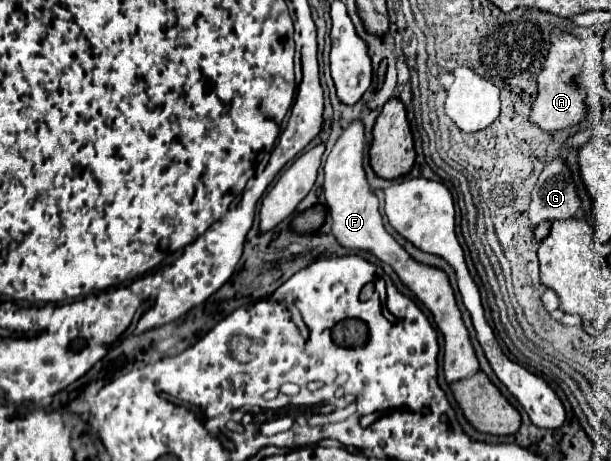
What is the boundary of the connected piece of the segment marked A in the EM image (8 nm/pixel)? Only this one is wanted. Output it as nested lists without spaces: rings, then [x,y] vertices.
[[[560,29],[552,31],[552,47],[550,53],[544,61],[544,69],[538,75],[538,99],[534,101],[532,107],[532,115],[530,121],[538,123],[542,129],[564,129],[570,125],[576,125],[584,119],[586,113],[586,89],[574,85],[574,79],[578,77],[578,73],[584,67],[584,47],[582,47],[582,39],[564,33]]]

